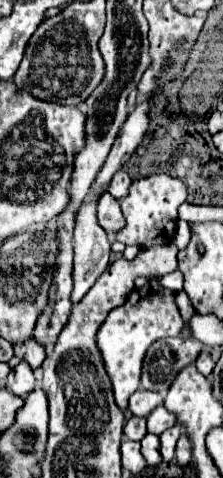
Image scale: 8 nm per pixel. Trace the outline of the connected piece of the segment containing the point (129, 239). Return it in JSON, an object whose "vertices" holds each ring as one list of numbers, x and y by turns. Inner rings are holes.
{"vertices":[[152,174,148,178,138,178,132,182,128,196,122,202,122,214,126,218,126,226,116,232,116,240,125,245,136,244,140,248,152,248,156,242,166,244,172,238,172,228,178,216,178,206,188,198,188,188,184,180,174,178,170,174]]}

